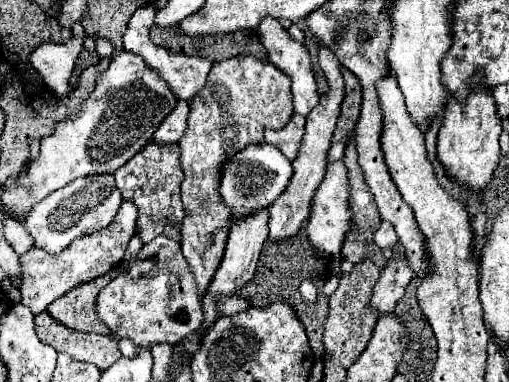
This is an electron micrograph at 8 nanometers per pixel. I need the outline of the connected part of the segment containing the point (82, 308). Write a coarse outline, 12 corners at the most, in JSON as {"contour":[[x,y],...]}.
{"contour":[[122,268],[80,284],[54,300],[48,314],[60,324],[110,334],[94,310],[96,294]]}

